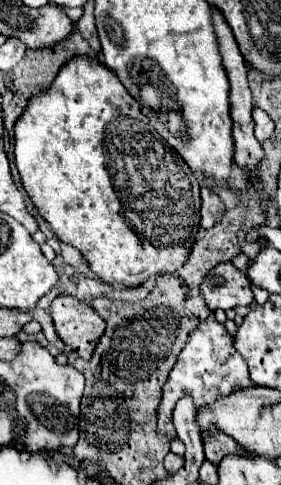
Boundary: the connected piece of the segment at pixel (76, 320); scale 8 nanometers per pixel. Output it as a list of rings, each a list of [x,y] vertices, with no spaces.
[[[55,297],[51,303],[51,319],[55,325],[55,331],[59,335],[59,339],[73,351],[79,351],[79,355],[83,359],[91,359],[91,353],[95,349],[97,339],[101,337],[103,329],[105,329],[105,321],[85,303],[79,301],[75,297]]]

